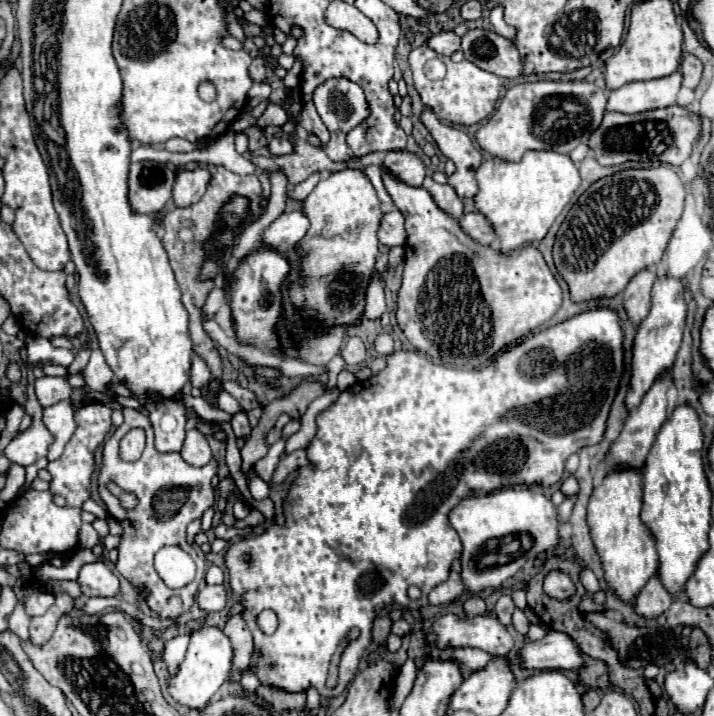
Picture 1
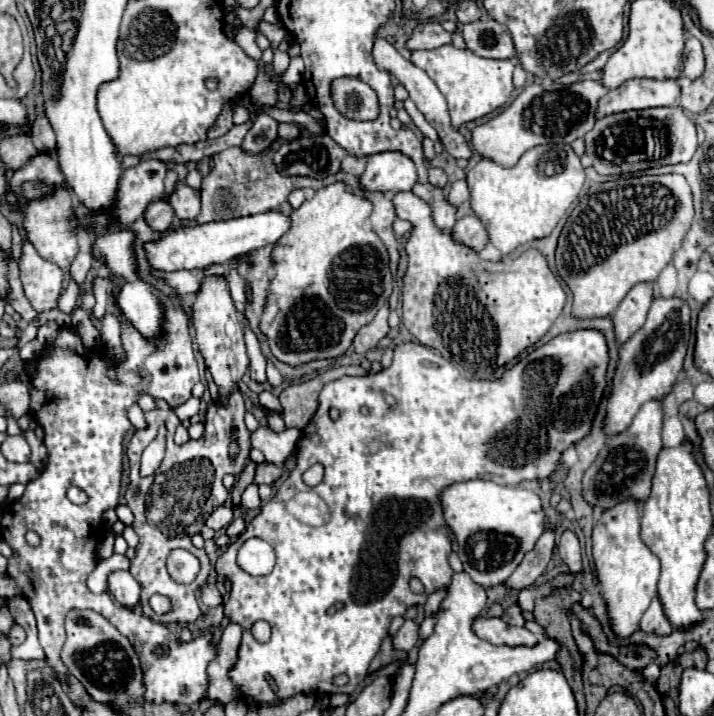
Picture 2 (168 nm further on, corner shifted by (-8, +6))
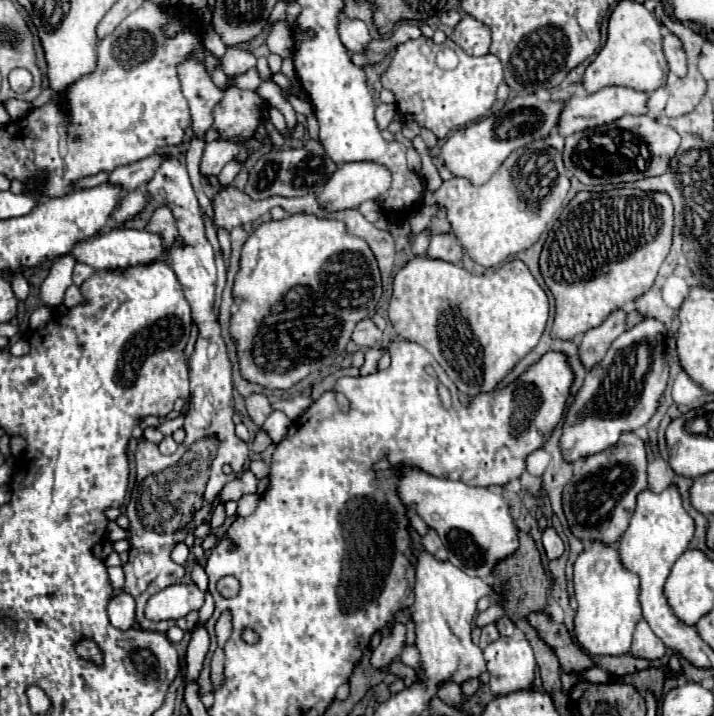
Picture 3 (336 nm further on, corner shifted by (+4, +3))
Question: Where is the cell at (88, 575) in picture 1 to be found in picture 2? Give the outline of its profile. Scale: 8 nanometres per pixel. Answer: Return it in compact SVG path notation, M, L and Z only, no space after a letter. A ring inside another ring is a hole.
M114 572L108 578L108 592L126 608L134 608L140 602L140 584L130 572Z

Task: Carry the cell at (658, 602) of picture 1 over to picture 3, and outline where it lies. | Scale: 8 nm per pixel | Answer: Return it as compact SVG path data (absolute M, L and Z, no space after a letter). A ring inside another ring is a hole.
M644 619L634 629L634 641L630 653L644 659L660 659L666 653L664 643L654 635L654 631Z

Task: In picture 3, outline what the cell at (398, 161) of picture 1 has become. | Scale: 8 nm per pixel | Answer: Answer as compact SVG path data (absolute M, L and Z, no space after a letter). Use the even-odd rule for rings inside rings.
M360 161L338 165L328 185L320 191L320 205L330 211L352 209L368 199L378 199L392 185L392 173L378 163Z

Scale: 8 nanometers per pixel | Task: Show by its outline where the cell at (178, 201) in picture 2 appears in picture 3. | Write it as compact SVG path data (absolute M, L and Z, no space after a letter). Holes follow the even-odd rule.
M162 205L154 211L150 223L146 225L146 229L152 229L154 233L160 233L164 237L164 245L172 245L172 241L176 239L178 235L178 225L176 225L176 219L172 215L172 209Z

